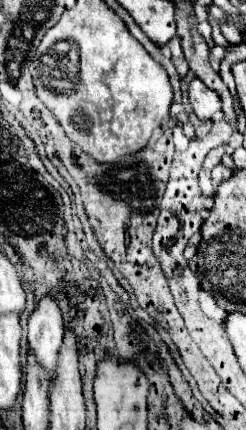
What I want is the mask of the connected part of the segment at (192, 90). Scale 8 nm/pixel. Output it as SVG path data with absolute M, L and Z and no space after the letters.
M194 78L190 82L190 88L188 88L188 96L190 96L190 104L194 108L194 114L200 118L200 120L208 120L212 118L214 112L220 112L222 110L222 100L220 96L210 90L202 80Z

